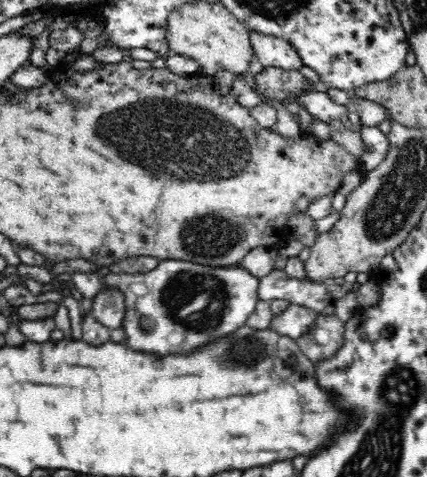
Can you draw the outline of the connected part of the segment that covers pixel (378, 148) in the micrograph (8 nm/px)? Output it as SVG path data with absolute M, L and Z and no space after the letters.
M378 126L366 127L359 130L360 139L365 145L365 154L359 157L362 173L372 171L381 164L381 161L389 154L391 143L387 134Z

